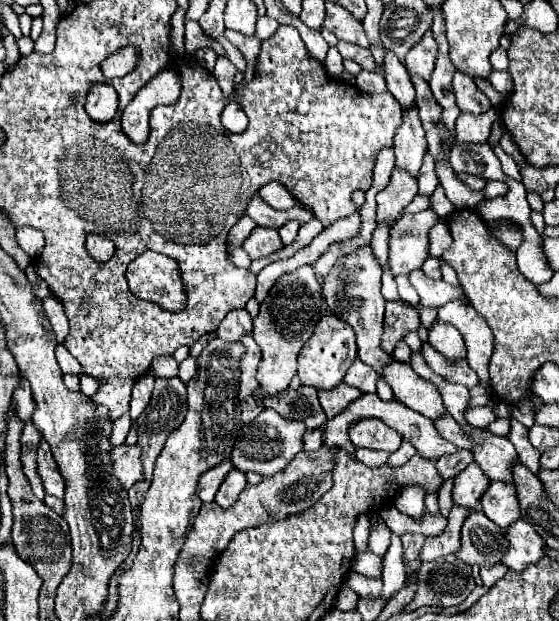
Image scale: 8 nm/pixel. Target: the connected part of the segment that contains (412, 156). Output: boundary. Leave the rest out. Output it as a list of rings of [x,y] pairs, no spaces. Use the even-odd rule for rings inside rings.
[[[416,110],[404,112],[402,126],[394,138],[394,154],[396,154],[396,168],[406,170],[410,176],[418,178],[418,170],[422,166],[424,154],[428,150],[424,128],[418,118]]]

